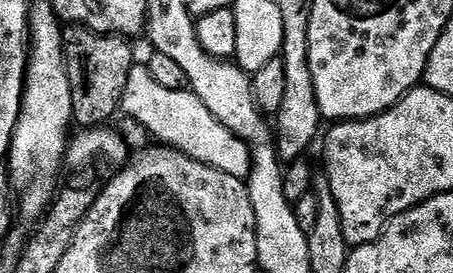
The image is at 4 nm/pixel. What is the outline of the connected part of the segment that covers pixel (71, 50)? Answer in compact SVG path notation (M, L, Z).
M70 25L62 30L66 48L68 83L72 83L73 124L79 130L97 129L110 123L122 108L124 87L136 63L134 49L129 40L113 33L97 33L82 25Z

